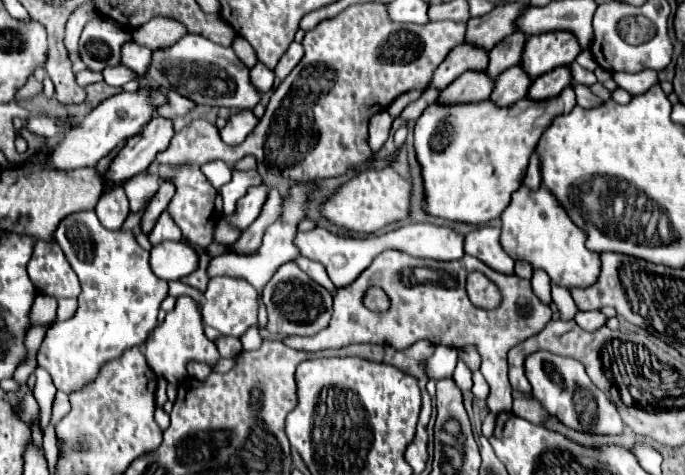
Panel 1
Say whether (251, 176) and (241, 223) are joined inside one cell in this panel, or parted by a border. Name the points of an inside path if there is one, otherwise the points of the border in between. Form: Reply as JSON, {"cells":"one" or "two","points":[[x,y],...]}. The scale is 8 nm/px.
{"cells":"two","points":[[225,217],[234,215],[235,208],[237,208],[237,202],[241,198],[244,198],[244,195],[246,195],[250,187],[261,185],[263,182]]}

